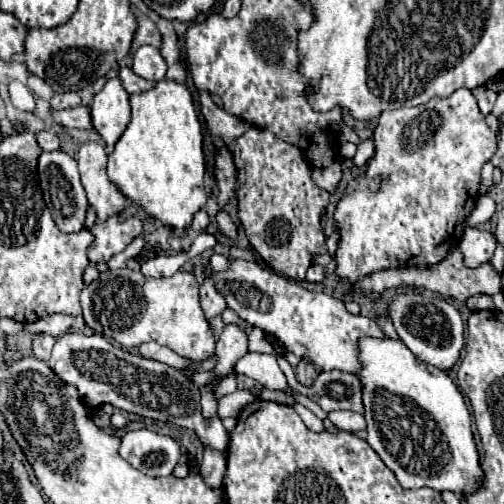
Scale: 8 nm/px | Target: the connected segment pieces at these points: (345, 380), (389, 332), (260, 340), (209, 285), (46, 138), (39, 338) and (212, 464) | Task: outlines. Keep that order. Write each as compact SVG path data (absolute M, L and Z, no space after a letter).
M331 370L321 372L313 386L305 388L299 386L299 392L309 396L313 402L317 402L325 412L331 410L353 410L363 412L363 384L359 376Z
M378 315L376 319L377 325L383 330L385 335L392 339L400 339L395 331L391 320L383 315Z
M257 326L249 332L249 350L251 352L263 352L263 354L273 354L275 352L273 344L267 342L265 332L261 328L257 328Z
M205 276L205 280L201 282L201 306L205 316L211 320L213 316L221 314L227 308L225 298L219 294L219 290L215 288L211 276Z
M43 130L37 134L37 142L41 146L41 150L45 152L53 152L53 150L59 150L59 138L53 130Z
M37 334L35 340L33 340L33 352L39 360L49 360L49 354L51 354L51 348L55 344L55 338L49 336L49 334Z
M203 446L203 462L201 462L201 478L209 488L217 488L223 484L223 476L225 476L225 456L221 454L221 450Z

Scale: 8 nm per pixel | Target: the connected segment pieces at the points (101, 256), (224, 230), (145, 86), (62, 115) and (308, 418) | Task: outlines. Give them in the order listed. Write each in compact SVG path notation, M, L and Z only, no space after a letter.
M91 208L87 212L85 228L95 236L87 252L91 262L109 262L111 256L119 254L121 248L127 248L127 244L143 230L139 218L121 220L121 216L111 216L111 220L99 220Z
M219 212L217 214L217 226L219 226L219 232L223 236L231 238L233 242L237 240L237 226L235 226L235 222L233 222L233 218L231 218L229 212Z
M125 66L125 68L121 68L121 70L119 70L119 78L121 78L121 82L123 82L123 86L127 88L127 92L129 92L129 94L139 94L139 92L151 90L151 88L155 86L155 82L151 82L151 80L145 80L145 78L137 76L129 66Z
M77 106L69 110L55 110L53 120L65 128L81 128L81 130L93 130L91 124L91 110L89 106Z
M295 402L293 408L295 408L295 412L301 416L301 420L305 422L305 426L307 426L309 430L313 430L313 432L321 432L321 430L323 430L323 424L319 422L319 418L317 418L309 408L305 408L305 406L299 404L299 402Z

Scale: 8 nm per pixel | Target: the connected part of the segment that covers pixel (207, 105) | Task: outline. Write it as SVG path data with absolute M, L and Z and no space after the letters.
M199 92L199 100L201 100L201 114L215 138L221 138L225 144L231 144L239 136L243 136L243 132L247 132L249 124L215 106L207 92Z

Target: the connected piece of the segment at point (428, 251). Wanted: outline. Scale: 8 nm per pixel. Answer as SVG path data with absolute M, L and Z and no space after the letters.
M461 88L461 90L453 92L447 98L437 98L435 96L435 98L431 98L429 102L425 102L421 106L413 106L413 108L401 106L401 108L395 108L395 110L385 110L379 116L377 128L381 128L381 134L377 134L377 132L373 134L375 146L377 146L375 156L367 162L365 174L359 174L353 180L349 180L349 184L345 186L343 196L337 202L337 208L333 212L335 230L339 232L339 244L337 244L337 252L335 252L335 262L337 262L335 274L337 274L337 278L343 284L349 284L349 286L355 286L363 276L369 276L373 272L387 270L387 268L407 268L407 266L411 266L411 268L415 268L415 266L417 268L429 268L433 264L439 264L449 254L449 250L453 250L459 244L459 240L463 236L463 222L471 214L471 210L475 208L475 202L477 202L477 192L479 192L480 187L479 180L481 180L481 166L487 160L491 160L495 150L497 150L497 134L491 132L489 126L485 124L485 118L479 112L477 100L471 94L471 90L467 90L467 88Z

